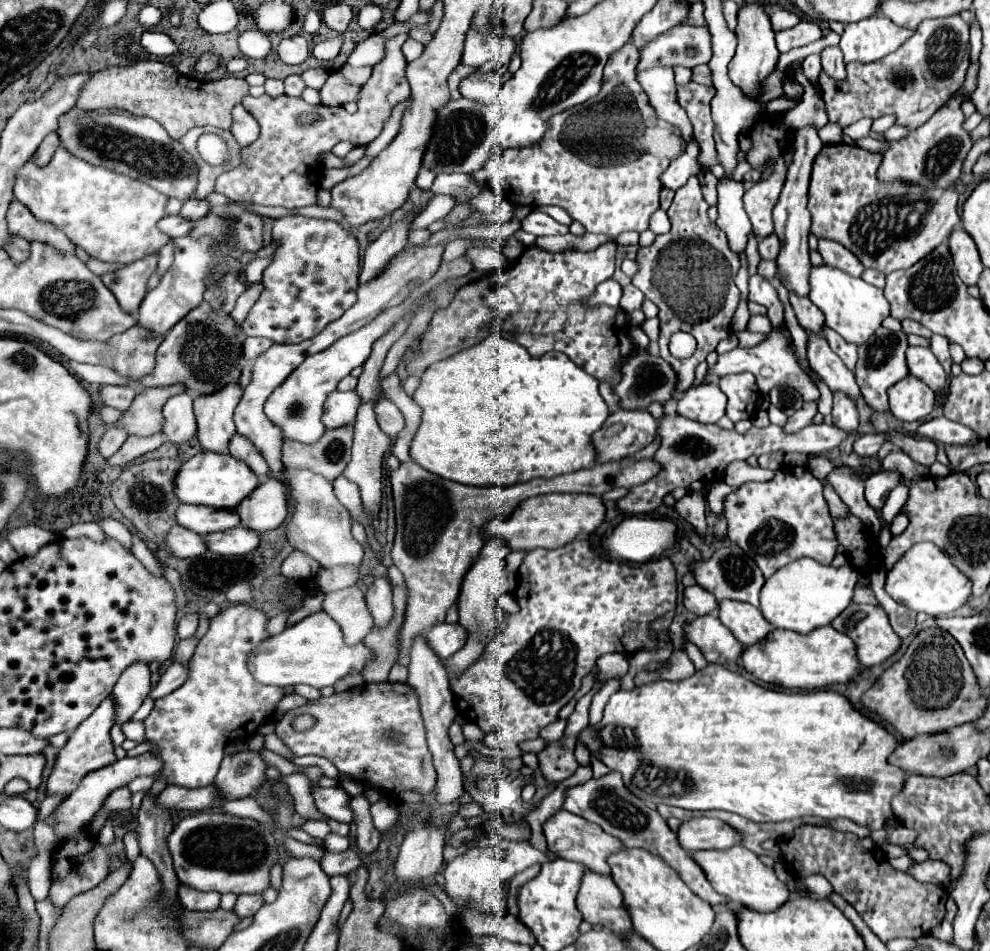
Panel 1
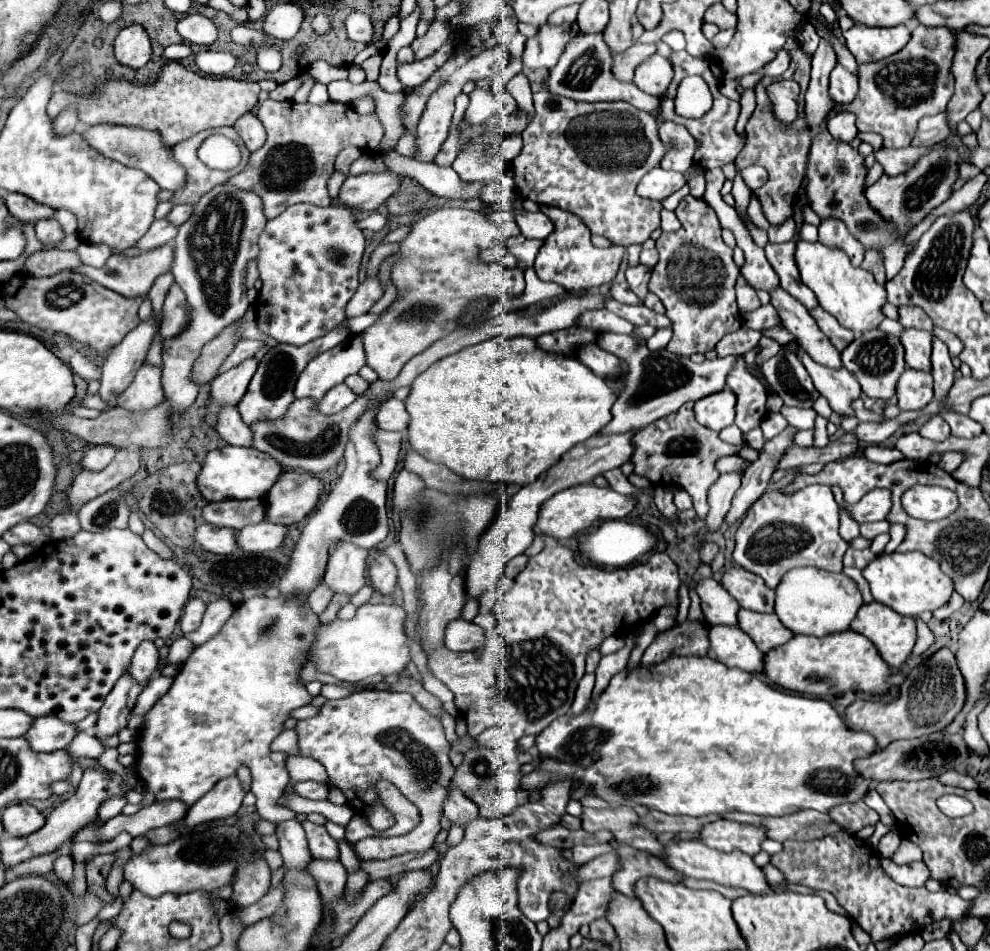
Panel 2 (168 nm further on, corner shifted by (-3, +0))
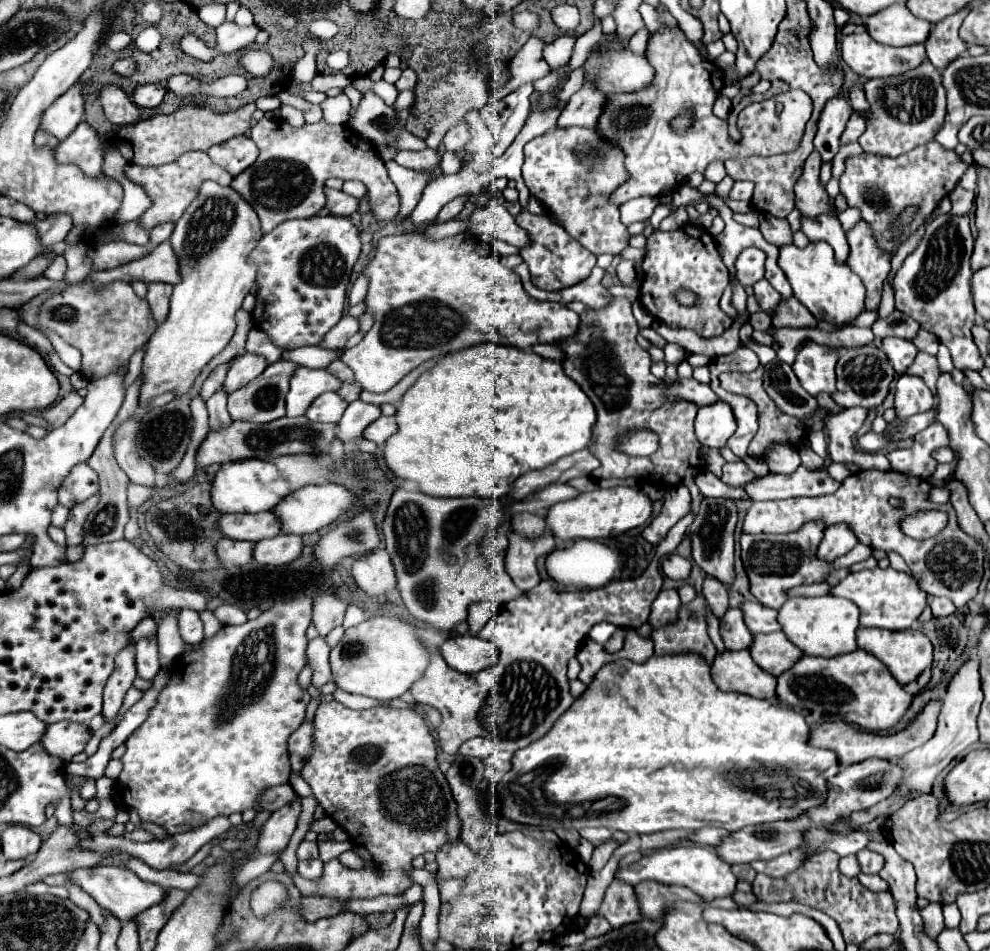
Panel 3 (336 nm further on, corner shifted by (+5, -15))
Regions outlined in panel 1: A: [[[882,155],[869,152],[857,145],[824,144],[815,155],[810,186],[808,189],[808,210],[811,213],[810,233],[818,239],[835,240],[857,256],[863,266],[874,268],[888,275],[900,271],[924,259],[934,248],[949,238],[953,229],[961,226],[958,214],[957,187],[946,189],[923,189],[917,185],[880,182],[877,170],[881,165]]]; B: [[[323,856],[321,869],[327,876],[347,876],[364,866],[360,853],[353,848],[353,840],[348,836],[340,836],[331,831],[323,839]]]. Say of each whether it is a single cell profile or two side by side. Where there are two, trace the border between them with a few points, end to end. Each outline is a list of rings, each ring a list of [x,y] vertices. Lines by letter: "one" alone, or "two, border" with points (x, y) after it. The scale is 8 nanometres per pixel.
A: one
B: two, border (322, 846), (338, 853), (352, 846)

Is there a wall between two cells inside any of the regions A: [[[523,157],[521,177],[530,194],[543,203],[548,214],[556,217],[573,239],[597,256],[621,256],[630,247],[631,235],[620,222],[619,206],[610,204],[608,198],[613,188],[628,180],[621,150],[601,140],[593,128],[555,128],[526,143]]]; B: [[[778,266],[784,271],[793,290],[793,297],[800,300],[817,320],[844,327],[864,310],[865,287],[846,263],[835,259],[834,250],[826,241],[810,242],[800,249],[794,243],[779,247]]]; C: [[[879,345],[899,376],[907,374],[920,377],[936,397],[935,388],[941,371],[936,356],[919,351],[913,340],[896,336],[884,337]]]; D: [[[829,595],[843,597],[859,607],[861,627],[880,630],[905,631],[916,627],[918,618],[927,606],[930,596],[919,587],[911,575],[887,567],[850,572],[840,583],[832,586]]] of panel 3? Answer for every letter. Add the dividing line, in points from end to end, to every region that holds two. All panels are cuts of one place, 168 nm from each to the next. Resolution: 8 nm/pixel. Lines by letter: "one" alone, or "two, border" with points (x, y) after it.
A: one
B: one
C: two, border (918, 350), (905, 369), (906, 373)
D: one

